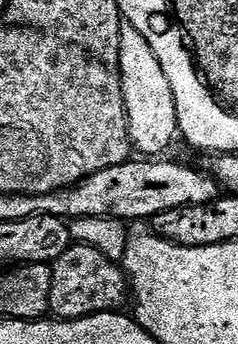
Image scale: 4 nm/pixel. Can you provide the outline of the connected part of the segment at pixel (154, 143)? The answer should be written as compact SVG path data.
M127 24L120 28L120 79L133 151L140 156L163 155L160 153L178 138L174 92L170 92L170 80L166 80L166 72L162 72L154 48L146 44L146 36Z

